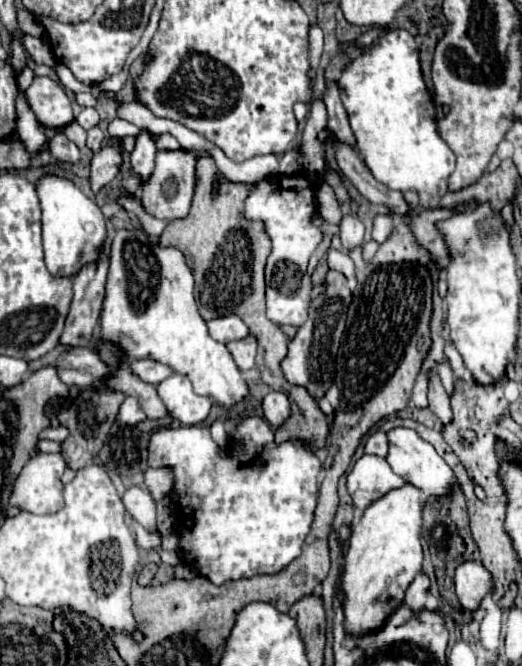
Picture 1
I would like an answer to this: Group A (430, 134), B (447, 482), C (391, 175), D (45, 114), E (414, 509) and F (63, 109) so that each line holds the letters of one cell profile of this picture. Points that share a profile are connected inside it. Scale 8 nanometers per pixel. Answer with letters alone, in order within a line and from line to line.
A C
B
D F
E

